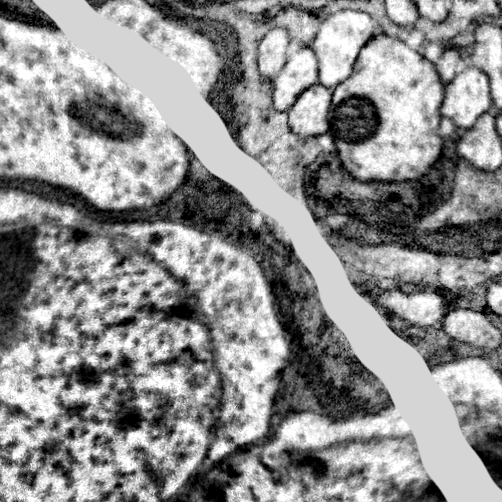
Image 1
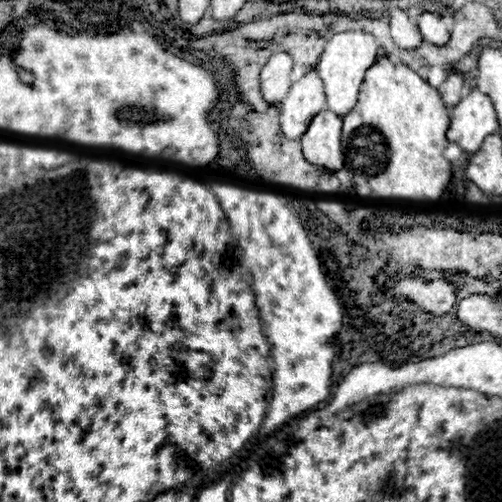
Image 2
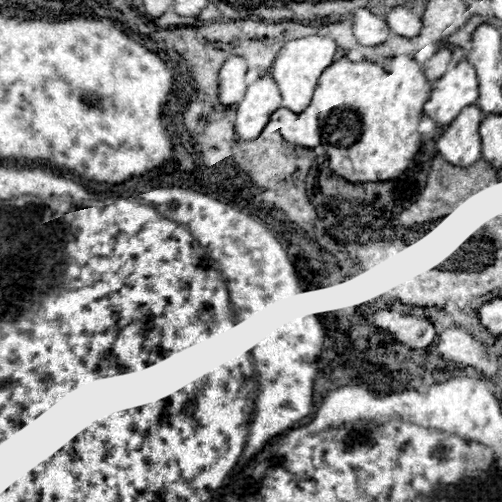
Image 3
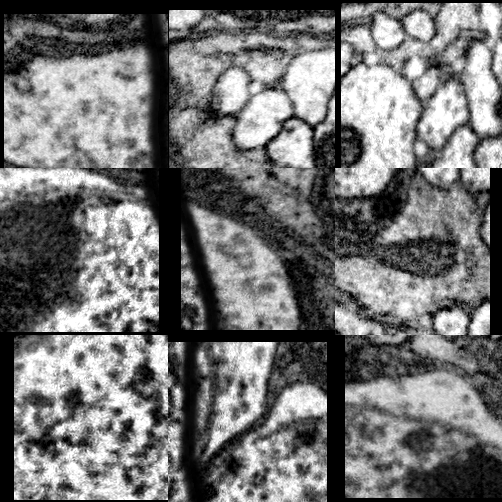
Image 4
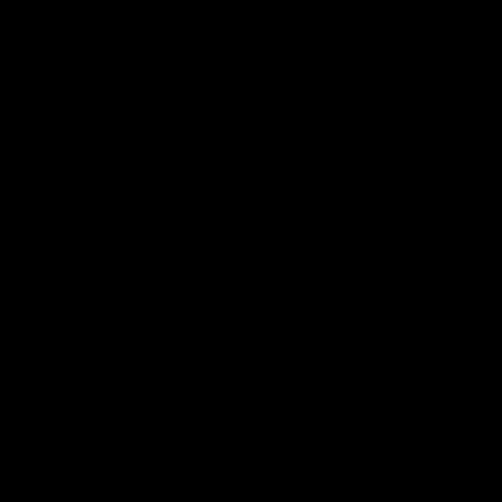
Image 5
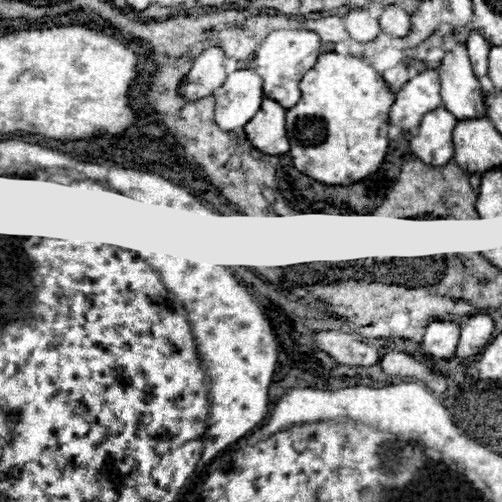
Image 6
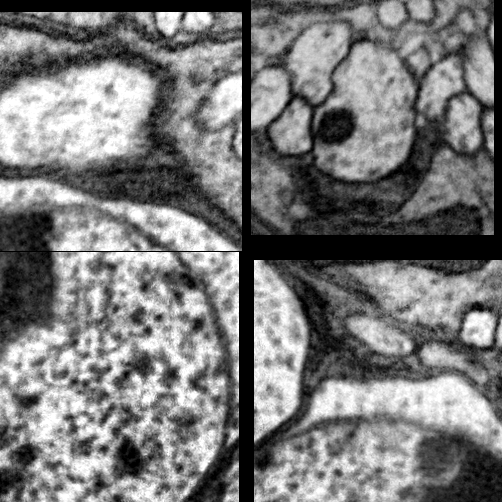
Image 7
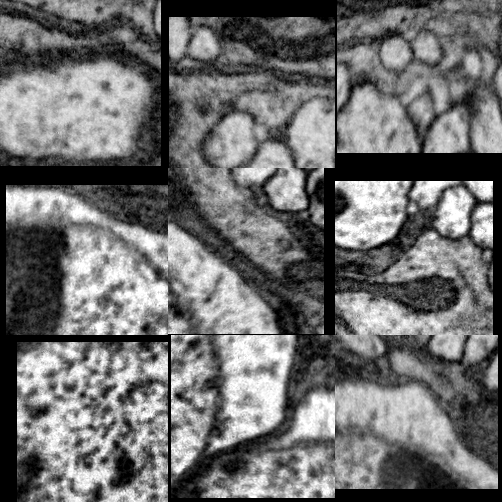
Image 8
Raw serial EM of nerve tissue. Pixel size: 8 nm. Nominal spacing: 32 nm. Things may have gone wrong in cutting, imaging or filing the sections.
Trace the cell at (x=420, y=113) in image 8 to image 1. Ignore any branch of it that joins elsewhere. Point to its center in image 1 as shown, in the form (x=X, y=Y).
(x=447, y=69)

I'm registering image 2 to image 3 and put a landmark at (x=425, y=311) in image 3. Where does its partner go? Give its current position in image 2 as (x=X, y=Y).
(x=444, y=282)

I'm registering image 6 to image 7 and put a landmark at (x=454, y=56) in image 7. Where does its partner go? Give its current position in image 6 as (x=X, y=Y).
(x=433, y=73)

